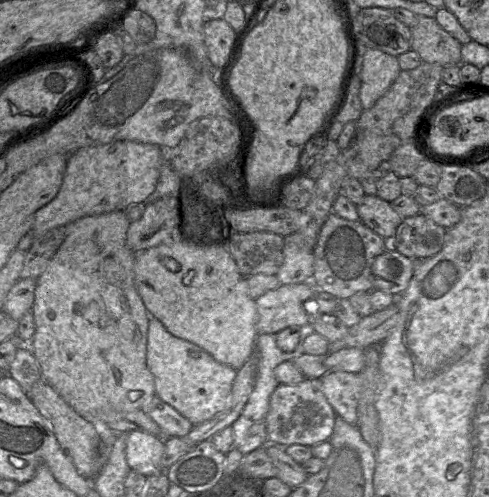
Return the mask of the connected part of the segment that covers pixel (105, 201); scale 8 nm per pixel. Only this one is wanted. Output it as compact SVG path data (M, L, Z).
M126 140L115 141L115 142L111 142L111 143L103 144L103 145L84 147L84 148L77 150L73 154L70 154L68 156L66 171L65 171L63 182L62 182L62 185L60 187L58 194L48 204L41 207L39 210L35 212L32 228L30 232L22 239L22 244L19 246L19 248L25 250L25 257L26 257L26 252L27 252L28 247L31 244L31 241L34 238L41 237L49 230L52 230L57 227L65 227L69 223L74 222L82 217L99 215L99 214L109 213L109 212L118 211L118 210L125 211L131 205L145 204L145 202L150 197L150 195L155 191L158 180L161 175L161 171L165 164L166 164L166 151L160 148L159 146L154 145L154 144L140 143L140 142L126 141Z

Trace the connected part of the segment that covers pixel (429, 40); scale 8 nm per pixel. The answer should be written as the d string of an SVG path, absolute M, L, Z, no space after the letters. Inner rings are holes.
M418 16L416 25L410 29L412 33L411 49L419 54L423 62L439 64L443 67L462 64L461 48L463 45L445 31L435 18Z

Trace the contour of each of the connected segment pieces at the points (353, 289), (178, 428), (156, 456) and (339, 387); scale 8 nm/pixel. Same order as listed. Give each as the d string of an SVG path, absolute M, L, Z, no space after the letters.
M331 214L323 224L314 248L314 274L311 282L318 290L338 299L349 299L358 292L371 292L371 267L375 258L386 250L390 243L371 230L361 220L350 221Z
M156 395L150 397L141 410L158 424L165 437L184 437L194 426L176 409Z
M143 431L127 434L126 460L131 470L146 477L165 472L161 464L163 453L163 439Z
M335 371L326 373L320 379L323 393L336 415L347 423L356 425L362 386L361 374Z

